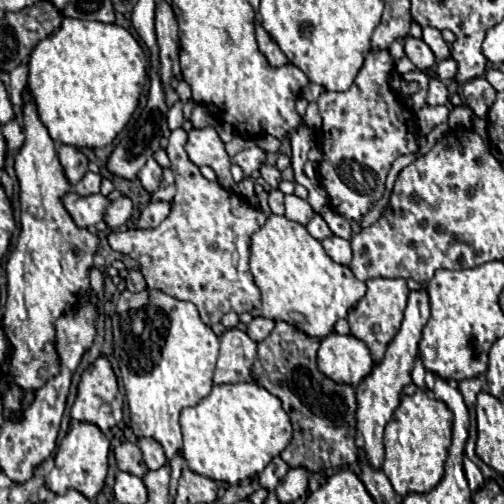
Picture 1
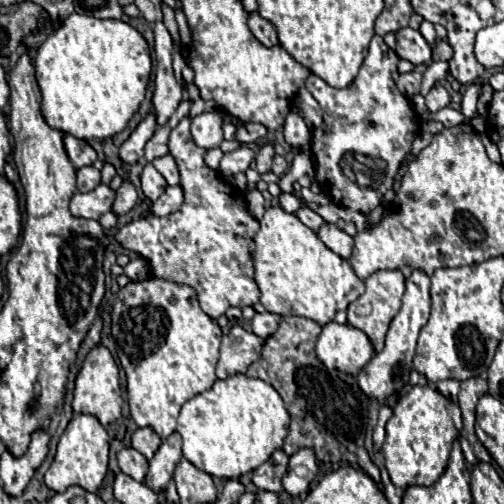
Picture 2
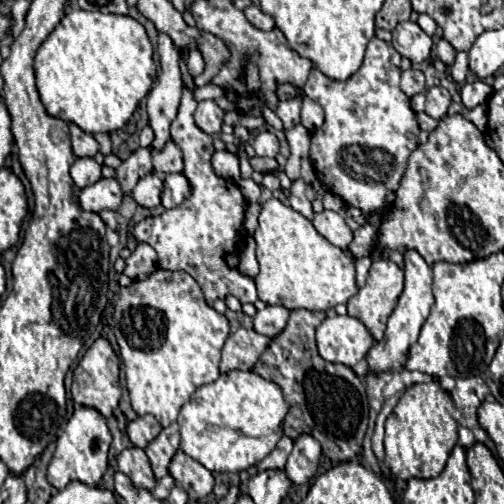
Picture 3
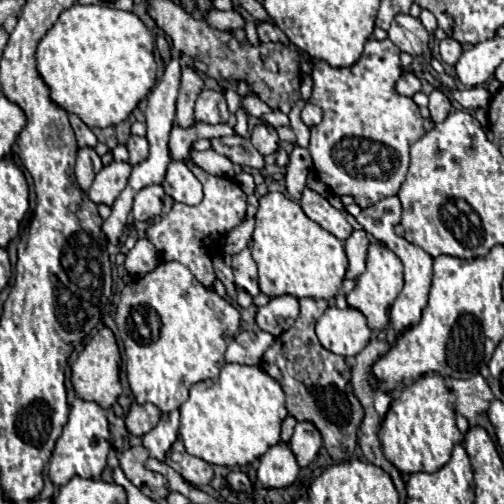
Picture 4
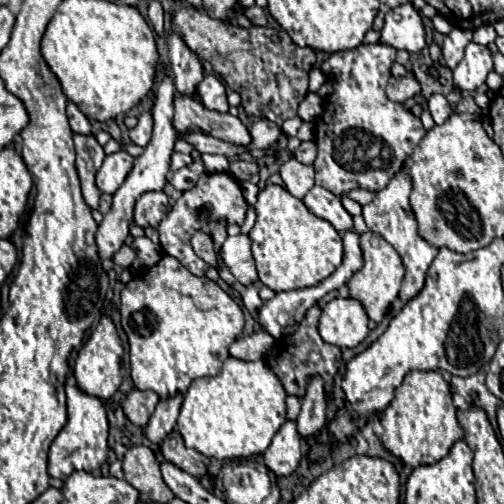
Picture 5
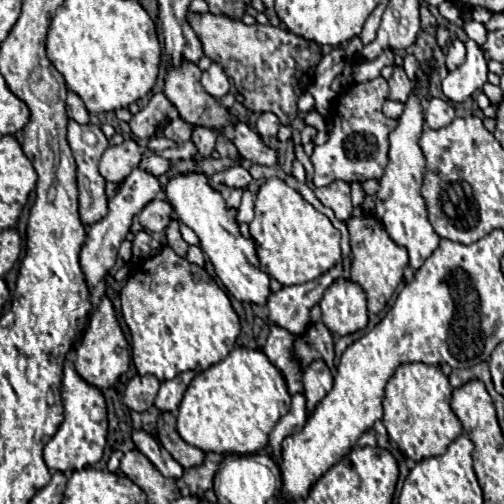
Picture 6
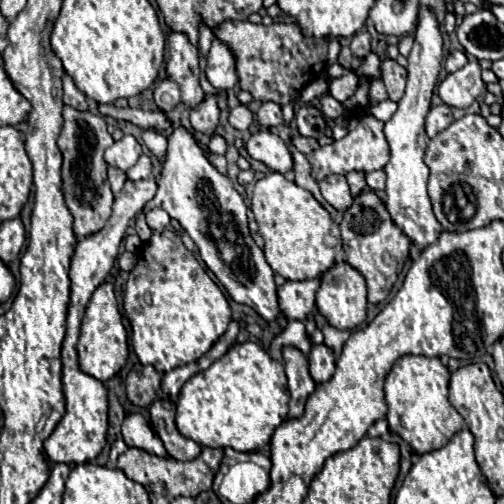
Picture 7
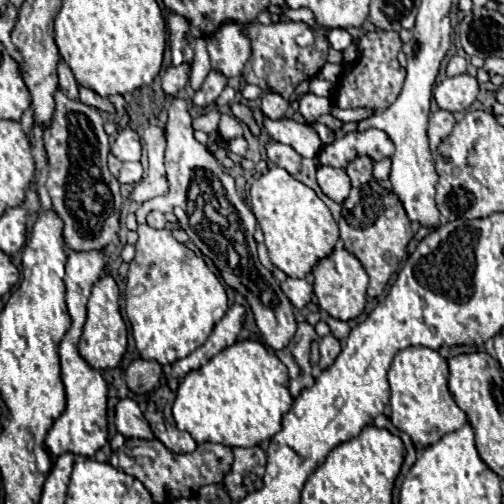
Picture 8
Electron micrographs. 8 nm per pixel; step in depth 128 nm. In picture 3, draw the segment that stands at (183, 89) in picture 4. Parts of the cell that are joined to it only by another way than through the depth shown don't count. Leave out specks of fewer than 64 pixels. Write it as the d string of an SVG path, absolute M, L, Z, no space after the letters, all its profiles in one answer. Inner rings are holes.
M184 88L178 116L174 118L170 128L172 140L176 140L176 144L184 152L184 176L192 184L192 196L184 200L180 206L160 216L150 216L136 224L134 236L138 242L146 242L156 250L160 268L188 272L200 284L208 304L214 304L216 298L226 298L228 294L234 294L242 304L256 302L258 296L254 280L238 272L240 246L236 244L240 242L246 200L234 182L220 178L212 172L212 136L196 126L196 104L198 102L194 100L192 90Z

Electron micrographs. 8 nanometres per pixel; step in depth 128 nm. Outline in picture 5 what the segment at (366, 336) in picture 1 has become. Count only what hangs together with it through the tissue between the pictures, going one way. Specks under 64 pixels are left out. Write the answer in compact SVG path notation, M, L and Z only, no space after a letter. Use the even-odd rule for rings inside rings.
M364 232L360 234L360 248L362 248L362 258L364 266L348 280L350 296L360 300L362 306L366 308L366 314L372 322L380 322L390 308L390 304L398 298L402 278L404 278L404 266L400 254L376 232Z

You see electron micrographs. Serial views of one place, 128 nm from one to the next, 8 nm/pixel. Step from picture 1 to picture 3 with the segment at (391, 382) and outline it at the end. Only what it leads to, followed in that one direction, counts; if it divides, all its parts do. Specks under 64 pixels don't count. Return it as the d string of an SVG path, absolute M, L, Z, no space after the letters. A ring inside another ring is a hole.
M404 250L402 256L404 256L404 274L406 274L404 292L400 294L398 304L388 318L388 328L386 328L384 338L380 342L376 342L368 352L368 368L372 372L386 372L386 370L402 370L404 368L404 356L406 356L408 348L418 340L420 328L422 328L424 320L428 318L430 308L434 304L432 266L428 266L426 260L416 250Z

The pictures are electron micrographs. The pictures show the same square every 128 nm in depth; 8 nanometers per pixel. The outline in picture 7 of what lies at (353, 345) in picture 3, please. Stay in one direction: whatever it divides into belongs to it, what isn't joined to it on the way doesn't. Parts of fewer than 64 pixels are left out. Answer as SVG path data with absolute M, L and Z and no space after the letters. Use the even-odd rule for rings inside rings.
M348 262L334 264L320 276L320 288L316 292L316 306L320 314L336 328L356 328L366 320L366 280Z

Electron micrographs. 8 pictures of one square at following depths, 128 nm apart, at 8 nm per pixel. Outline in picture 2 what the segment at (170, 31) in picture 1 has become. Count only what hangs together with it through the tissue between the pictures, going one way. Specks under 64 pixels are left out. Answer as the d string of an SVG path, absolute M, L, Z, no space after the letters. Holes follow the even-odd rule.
M156 22L154 36L156 36L156 46L154 46L156 86L152 94L152 106L154 106L158 126L164 126L182 100L182 86L176 82L172 72L172 38L162 22Z

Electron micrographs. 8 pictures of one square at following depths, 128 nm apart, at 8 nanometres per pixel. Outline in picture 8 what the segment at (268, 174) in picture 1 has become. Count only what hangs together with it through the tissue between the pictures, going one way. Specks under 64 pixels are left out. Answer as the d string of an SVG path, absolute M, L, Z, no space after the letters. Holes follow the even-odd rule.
M264 92L264 96L262 96L262 112L264 112L264 116L268 116L272 120L278 120L278 118L284 118L286 110L288 110L288 100L284 100L276 92Z

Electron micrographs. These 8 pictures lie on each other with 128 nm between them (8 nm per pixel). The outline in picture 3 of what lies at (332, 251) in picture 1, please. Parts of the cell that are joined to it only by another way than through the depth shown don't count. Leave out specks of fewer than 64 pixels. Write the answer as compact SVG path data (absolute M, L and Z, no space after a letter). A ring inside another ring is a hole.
M332 210L316 212L312 218L312 224L334 246L338 246L344 252L348 250L348 244L352 242L352 230L348 228L348 224L338 212L332 212Z

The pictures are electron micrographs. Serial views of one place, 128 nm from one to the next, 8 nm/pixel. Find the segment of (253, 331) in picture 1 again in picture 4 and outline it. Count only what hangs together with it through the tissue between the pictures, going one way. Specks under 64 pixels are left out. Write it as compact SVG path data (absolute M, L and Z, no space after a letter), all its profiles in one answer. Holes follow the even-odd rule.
M276 296L266 306L258 308L256 322L264 332L280 336L286 332L300 314L300 304L296 296Z

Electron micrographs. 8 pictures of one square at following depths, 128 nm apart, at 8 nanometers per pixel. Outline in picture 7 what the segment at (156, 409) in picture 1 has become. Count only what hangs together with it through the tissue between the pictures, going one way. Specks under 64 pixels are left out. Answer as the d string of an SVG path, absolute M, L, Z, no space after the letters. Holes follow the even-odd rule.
M174 230L152 232L150 240L144 242L140 258L130 270L130 278L126 282L124 310L132 324L130 338L133 351L142 364L152 364L158 372L168 372L176 366L184 366L204 356L204 352L208 352L208 348L212 348L212 344L226 332L232 320L226 296L206 274L196 256L190 250L186 250L186 246L180 240L180 234Z

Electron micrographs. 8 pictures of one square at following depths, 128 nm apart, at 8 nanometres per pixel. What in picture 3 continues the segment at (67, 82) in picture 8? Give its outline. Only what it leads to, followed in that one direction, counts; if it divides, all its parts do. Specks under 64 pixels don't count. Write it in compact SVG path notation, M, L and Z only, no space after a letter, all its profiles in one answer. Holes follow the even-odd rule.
M70 124L70 134L72 134L72 150L76 156L96 156L96 152L100 150L100 144L94 140L92 134L84 132L76 124Z

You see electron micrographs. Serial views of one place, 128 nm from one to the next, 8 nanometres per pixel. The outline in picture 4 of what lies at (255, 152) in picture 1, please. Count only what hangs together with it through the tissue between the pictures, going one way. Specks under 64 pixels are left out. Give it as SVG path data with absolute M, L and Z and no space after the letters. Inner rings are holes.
M190 150L188 156L184 158L186 164L196 164L200 166L202 170L206 170L208 174L214 174L214 176L228 176L228 178L234 178L234 164L222 156L222 154L216 154L214 150L204 150L204 152L196 152L196 150Z

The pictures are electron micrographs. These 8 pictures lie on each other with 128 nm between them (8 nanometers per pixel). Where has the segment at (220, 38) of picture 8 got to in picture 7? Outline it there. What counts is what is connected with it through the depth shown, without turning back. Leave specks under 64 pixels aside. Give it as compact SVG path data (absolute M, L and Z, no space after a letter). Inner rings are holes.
M218 38L212 40L212 48L208 52L206 76L216 90L228 90L238 82L236 58L232 50Z

